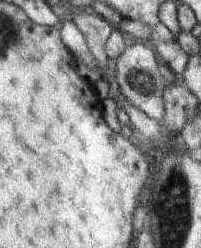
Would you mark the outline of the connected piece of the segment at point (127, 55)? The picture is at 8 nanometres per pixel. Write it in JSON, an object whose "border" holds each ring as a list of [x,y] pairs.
{"border":[[[138,41],[133,46],[126,47],[116,59],[115,79],[120,87],[123,97],[155,121],[160,122],[164,116],[164,89],[165,81],[157,73],[157,63],[153,51],[147,47],[147,42]]]}

